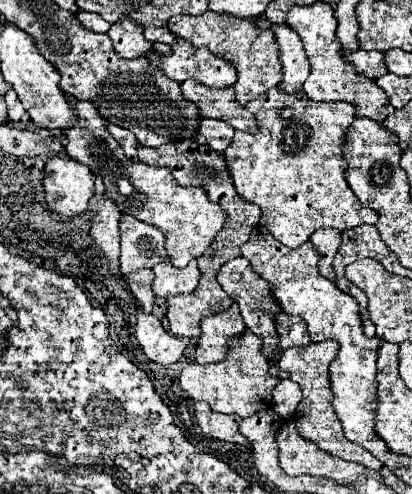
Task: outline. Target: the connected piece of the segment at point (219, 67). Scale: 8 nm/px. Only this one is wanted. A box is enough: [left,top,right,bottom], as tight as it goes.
[146,38,236,88]

